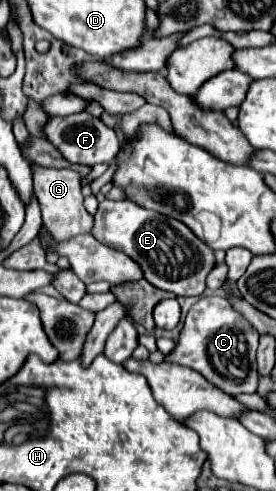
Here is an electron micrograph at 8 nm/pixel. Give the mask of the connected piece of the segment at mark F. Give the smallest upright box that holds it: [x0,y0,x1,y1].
[46,113,120,165]

